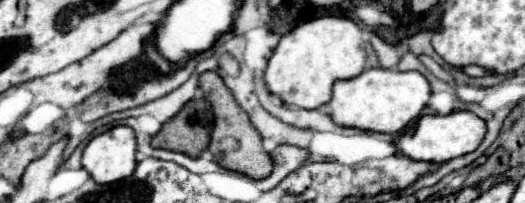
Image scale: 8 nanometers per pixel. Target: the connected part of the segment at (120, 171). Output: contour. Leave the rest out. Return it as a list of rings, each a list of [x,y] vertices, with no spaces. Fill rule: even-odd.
[[[125,125],[113,127],[91,139],[83,151],[83,167],[97,183],[115,183],[135,171],[135,151],[135,131]]]

